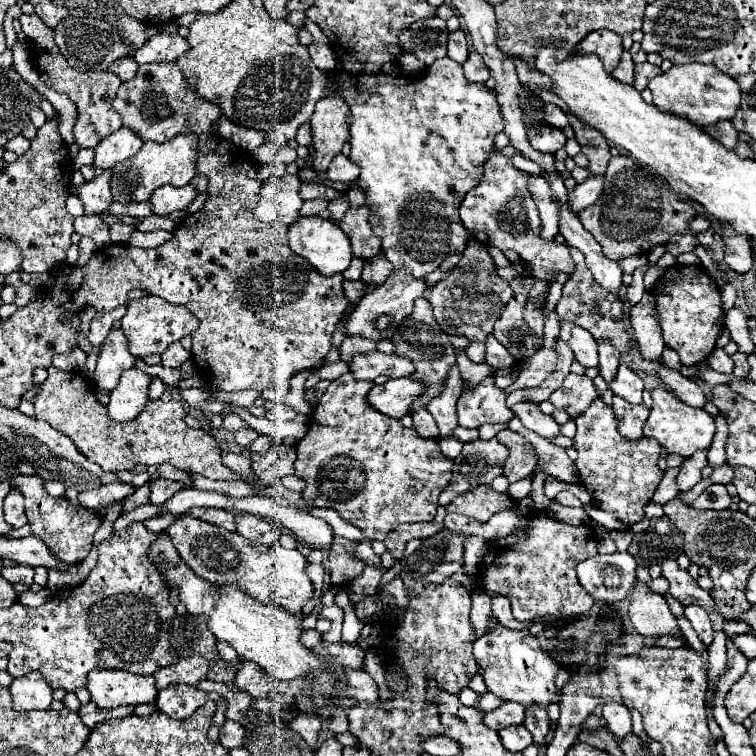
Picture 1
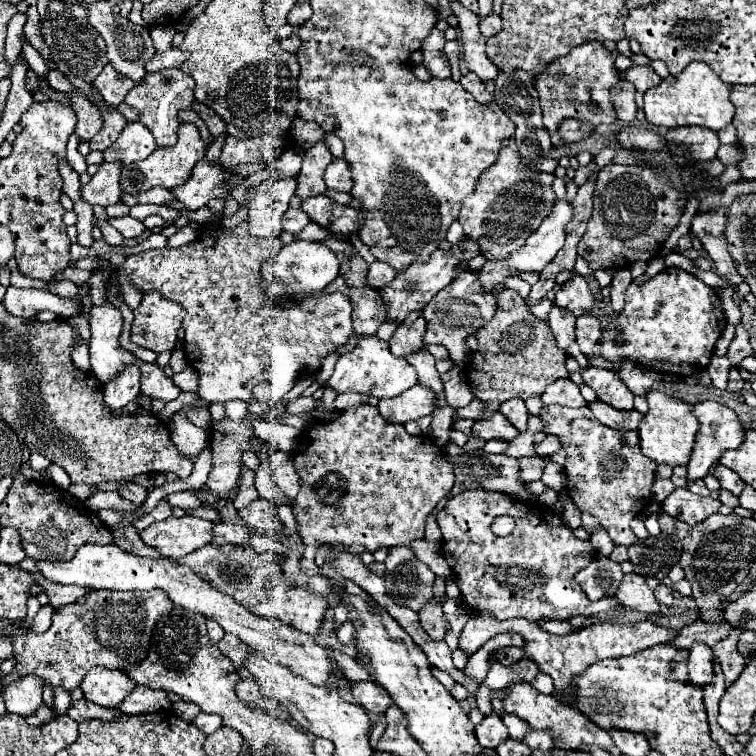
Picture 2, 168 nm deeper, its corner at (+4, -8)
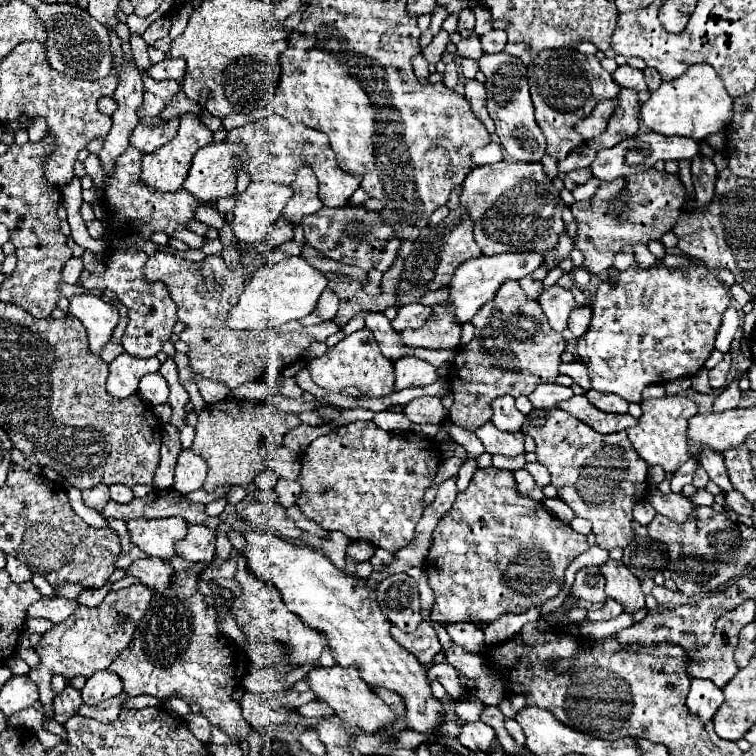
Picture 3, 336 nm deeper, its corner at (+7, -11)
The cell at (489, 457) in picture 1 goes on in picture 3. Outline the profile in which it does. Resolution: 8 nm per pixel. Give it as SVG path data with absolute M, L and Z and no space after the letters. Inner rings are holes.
M520 469L520 471L516 471L514 475L516 475L518 491L520 491L522 495L528 495L530 499L536 499L536 501L544 501L544 499L546 499L544 493L542 493L542 489L534 483L532 475L530 475L526 469Z

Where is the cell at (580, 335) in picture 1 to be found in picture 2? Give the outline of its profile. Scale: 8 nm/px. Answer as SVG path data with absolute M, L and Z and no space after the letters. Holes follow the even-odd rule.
M553 306L547 322L555 334L559 348L567 352L567 348L575 344L575 316L571 316L571 312L563 312L563 308Z

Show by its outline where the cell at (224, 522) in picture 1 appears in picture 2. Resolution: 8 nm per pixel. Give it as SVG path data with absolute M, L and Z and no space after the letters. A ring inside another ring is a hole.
M183 516L183 518L167 518L163 522L155 522L153 526L145 528L139 536L147 546L153 546L167 558L181 558L195 548L213 540L215 522Z

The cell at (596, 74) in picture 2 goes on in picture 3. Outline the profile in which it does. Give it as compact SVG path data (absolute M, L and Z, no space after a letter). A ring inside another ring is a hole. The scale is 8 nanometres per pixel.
M568 47L540 51L528 65L528 83L536 123L548 141L546 153L560 161L584 143L584 139L580 139L580 135L574 131L576 121L588 117L596 103L614 99L620 93L620 87L612 83L610 73L600 65L596 55L580 55L576 51L572 53Z

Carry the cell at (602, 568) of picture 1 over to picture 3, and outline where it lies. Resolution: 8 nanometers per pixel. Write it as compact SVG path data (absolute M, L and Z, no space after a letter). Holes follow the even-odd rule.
M582 567L576 573L576 581L572 585L572 595L576 599L584 599L588 603L606 601L604 595L604 575L598 567Z

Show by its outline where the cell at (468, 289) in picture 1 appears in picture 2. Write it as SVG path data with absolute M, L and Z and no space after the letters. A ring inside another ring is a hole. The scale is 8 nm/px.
M471 268L461 270L461 274L451 282L443 292L437 292L435 300L423 308L423 316L427 320L427 332L425 332L425 344L441 344L449 350L451 360L455 360L457 366L465 368L471 362L471 348L467 346L467 338L477 334L477 330L489 322L495 316L497 298L487 292L477 274Z

